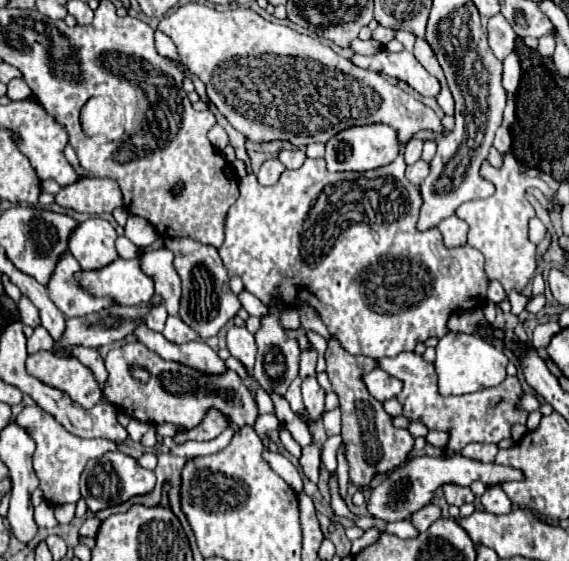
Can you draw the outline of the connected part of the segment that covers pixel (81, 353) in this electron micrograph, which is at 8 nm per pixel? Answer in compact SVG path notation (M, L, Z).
M77 347L77 349L75 349L75 357L77 357L83 365L87 365L87 367L91 369L91 373L95 375L95 379L99 381L99 387L101 387L101 391L103 391L103 389L105 389L105 383L107 383L107 369L105 369L103 359L101 359L101 355L97 353L97 349Z

